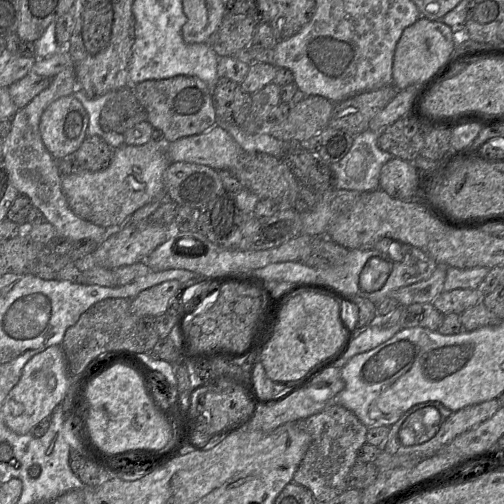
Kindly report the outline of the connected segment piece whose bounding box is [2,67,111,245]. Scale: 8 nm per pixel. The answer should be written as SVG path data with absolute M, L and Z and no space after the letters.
M68 67L53 76L50 85L11 118L11 131L3 145L2 160L19 195L30 199L32 206L41 211L46 222L53 225L57 236L73 241L92 240L99 245L111 235L108 235L104 227L76 216L69 208L62 190L62 176L58 170L57 160L45 148L39 131L44 110L57 99L72 95L76 89L77 80L73 67Z

